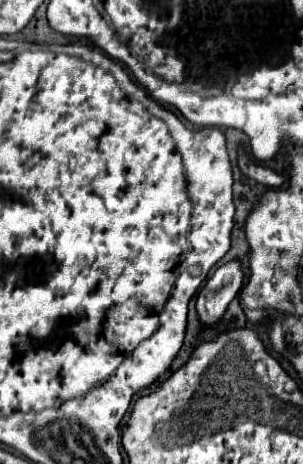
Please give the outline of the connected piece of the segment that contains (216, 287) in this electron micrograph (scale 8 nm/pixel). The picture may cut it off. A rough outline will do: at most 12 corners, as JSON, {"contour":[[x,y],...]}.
{"contour":[[238,261],[222,265],[198,293],[202,325],[222,319],[242,287]]}

